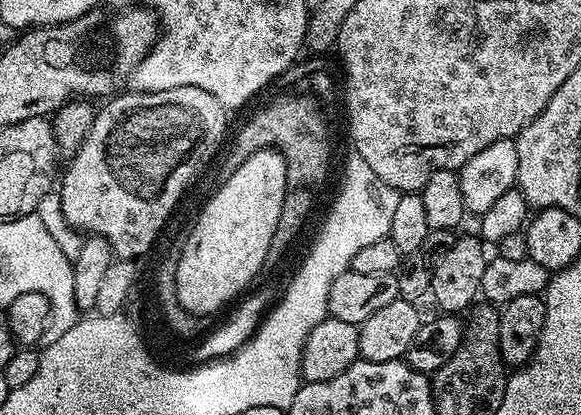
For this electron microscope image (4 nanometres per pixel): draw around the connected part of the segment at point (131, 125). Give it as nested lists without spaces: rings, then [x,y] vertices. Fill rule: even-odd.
[[[177,86],[173,90],[157,90],[156,92],[136,92],[128,91],[128,96],[124,94],[116,95],[108,99],[104,108],[100,107],[95,113],[95,121],[89,130],[89,134],[79,151],[74,153],[71,165],[67,168],[67,173],[62,173],[57,184],[57,191],[61,200],[61,210],[63,217],[68,223],[80,233],[94,234],[107,240],[114,255],[125,260],[135,260],[143,256],[155,244],[155,239],[168,227],[167,219],[171,216],[171,211],[179,204],[179,199],[183,196],[183,191],[191,184],[191,179],[210,162],[215,156],[215,151],[219,148],[219,143],[223,140],[223,131],[227,128],[228,109],[223,107],[213,94],[201,90],[197,86]],[[123,112],[131,112],[123,120]]]

